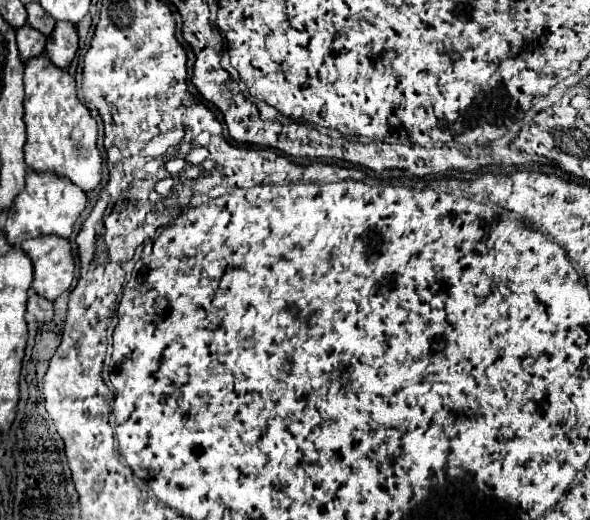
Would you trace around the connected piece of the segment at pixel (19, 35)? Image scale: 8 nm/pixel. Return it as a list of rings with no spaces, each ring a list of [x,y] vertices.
[[[22,26],[20,30],[16,30],[16,42],[18,42],[18,50],[20,50],[20,60],[26,64],[30,58],[38,56],[44,52],[46,40],[38,30],[34,30],[32,26]]]

